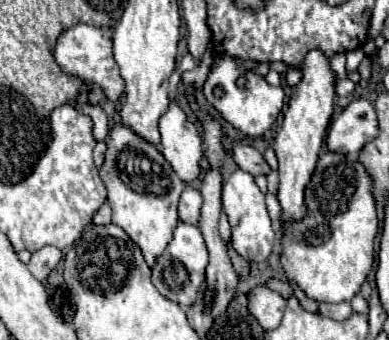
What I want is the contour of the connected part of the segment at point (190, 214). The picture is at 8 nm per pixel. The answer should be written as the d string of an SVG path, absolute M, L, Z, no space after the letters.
M185 186L179 198L179 220L187 224L197 224L201 212L201 192L193 186Z

